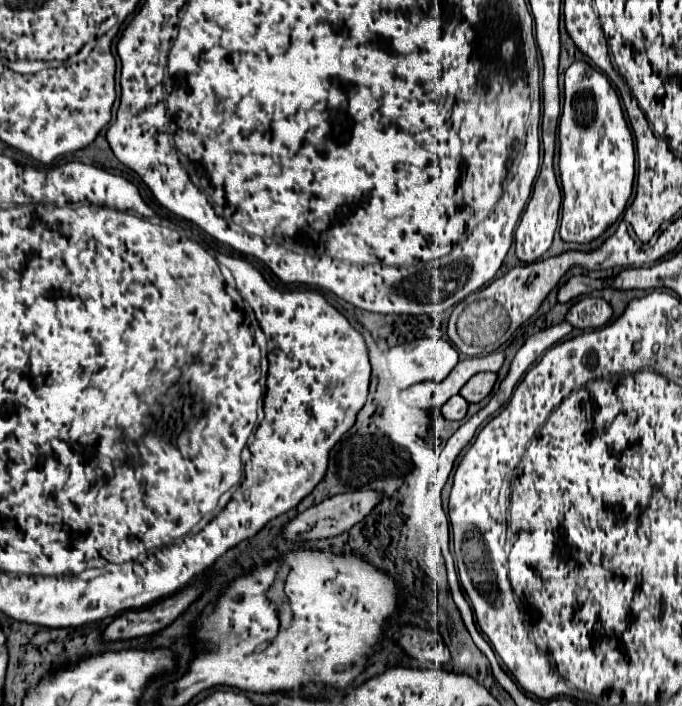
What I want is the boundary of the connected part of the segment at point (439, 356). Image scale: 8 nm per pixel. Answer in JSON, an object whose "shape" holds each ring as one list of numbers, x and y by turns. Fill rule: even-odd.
{"shape":[[434,336,394,346,388,352,388,366,390,366,390,372,398,388,408,388,412,384,426,382,426,380,442,382,456,364,458,364,458,350,448,340,434,338]]}

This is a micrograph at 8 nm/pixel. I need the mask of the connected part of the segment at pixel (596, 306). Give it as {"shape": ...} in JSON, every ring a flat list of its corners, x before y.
{"shape":[[582,298,576,302,570,312,566,314,566,320,574,328,602,328,612,318,614,310,604,298]]}

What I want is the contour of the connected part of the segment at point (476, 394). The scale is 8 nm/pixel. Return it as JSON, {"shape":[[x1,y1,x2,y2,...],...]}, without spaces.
{"shape":[[482,372,472,376,472,380,468,380,468,384,460,390,460,396,464,396,468,402,482,402,494,388,498,380,498,374,494,372]]}

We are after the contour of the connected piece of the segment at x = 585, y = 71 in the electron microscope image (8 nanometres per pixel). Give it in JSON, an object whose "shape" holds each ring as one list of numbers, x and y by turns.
{"shape":[[574,62,564,76,564,108,558,122,558,142,560,142,560,186,562,186,562,220,560,220,560,238,564,242,588,244,600,238,624,212,630,196,636,174,636,154,634,140,624,118,620,98,612,88,606,74,594,70,588,62]]}

